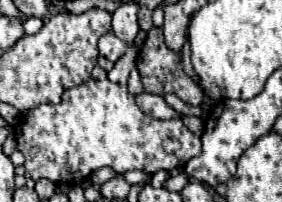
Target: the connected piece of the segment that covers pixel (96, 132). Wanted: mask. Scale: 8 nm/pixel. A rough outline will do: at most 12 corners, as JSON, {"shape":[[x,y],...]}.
{"shape":[[88,80],[18,126],[26,176],[182,168],[200,138]]}

